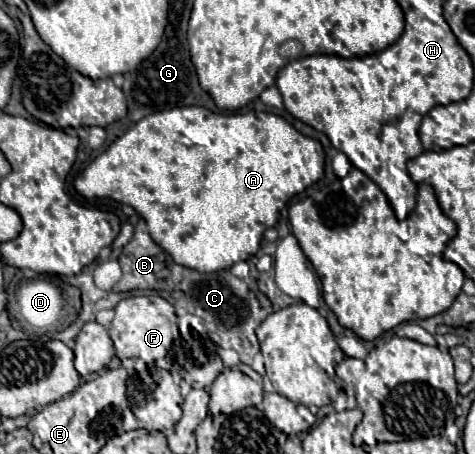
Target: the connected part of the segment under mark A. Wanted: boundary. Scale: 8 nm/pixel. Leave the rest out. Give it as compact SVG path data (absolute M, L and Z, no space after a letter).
M176 107L170 111L158 111L152 113L148 117L144 117L142 121L138 121L132 129L128 129L120 139L116 139L100 157L96 157L82 175L76 177L74 187L80 195L84 197L110 197L114 201L126 203L130 207L134 207L146 221L148 231L152 235L152 239L170 253L170 257L184 267L196 269L200 273L212 273L212 271L222 271L222 269L230 269L234 263L238 261L246 261L250 257L254 257L260 249L260 239L264 235L266 229L270 229L279 216L279 209L287 206L296 193L302 193L308 185L316 183L320 177L324 175L324 149L318 141L304 137L302 133L298 133L288 121L284 121L278 115L272 113L264 113L264 111L248 111L244 113L212 113L210 109L204 107Z

